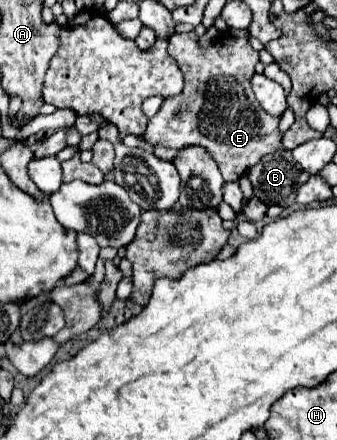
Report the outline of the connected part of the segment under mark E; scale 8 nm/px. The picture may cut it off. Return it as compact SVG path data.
M193 32L173 34L169 54L185 74L185 88L177 98L165 98L161 110L149 120L145 134L139 136L143 142L175 150L189 144L205 146L227 182L239 180L265 154L281 150L281 116L267 114L251 90L249 76L259 54L245 38L221 36L211 46L201 48Z

